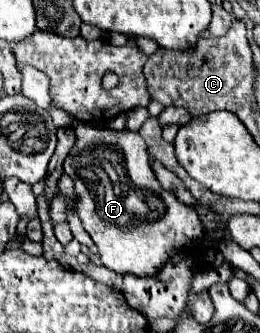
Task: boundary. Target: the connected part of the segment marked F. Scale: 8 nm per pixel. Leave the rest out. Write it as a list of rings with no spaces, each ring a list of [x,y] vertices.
[[[76,123],[74,131],[76,145],[64,161],[64,171],[74,179],[80,199],[78,217],[106,269],[120,275],[154,277],[172,255],[204,237],[198,213],[182,205],[156,181],[146,143],[138,133],[112,131],[90,123]]]

